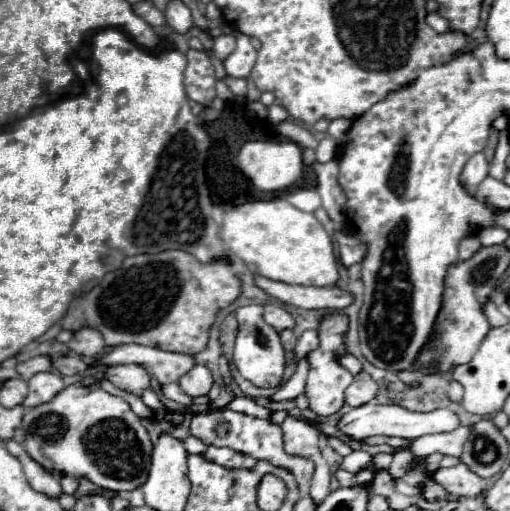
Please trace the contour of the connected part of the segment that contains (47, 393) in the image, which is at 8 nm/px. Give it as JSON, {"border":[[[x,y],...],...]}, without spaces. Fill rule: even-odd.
{"border":[[[44,371],[44,373],[36,373],[34,377],[30,377],[28,381],[28,395],[24,399],[24,407],[36,407],[42,403],[52,401],[62,389],[64,389],[64,381],[62,375],[56,371]]]}

